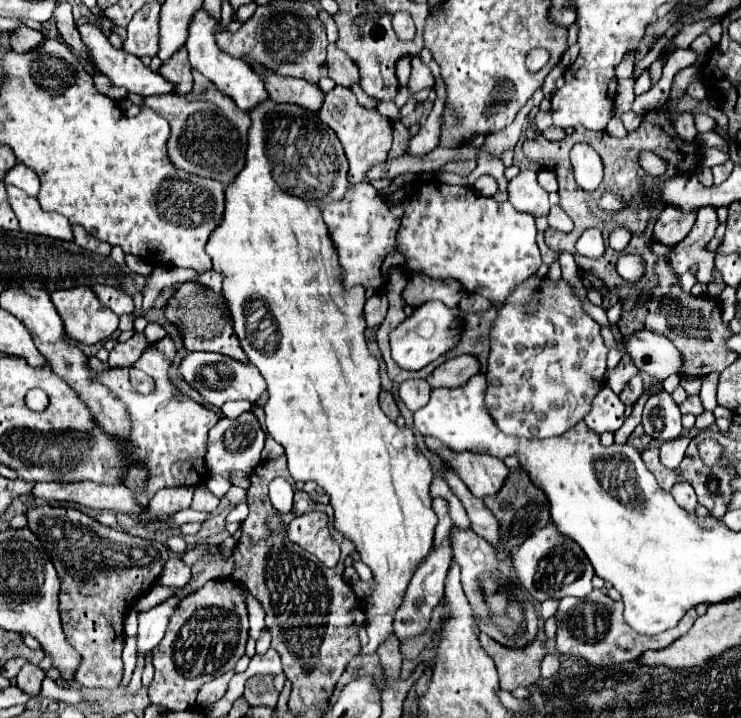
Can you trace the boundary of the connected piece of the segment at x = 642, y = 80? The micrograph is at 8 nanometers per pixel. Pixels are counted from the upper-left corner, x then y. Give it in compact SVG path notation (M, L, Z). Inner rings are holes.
M646 68L646 70L638 76L634 90L636 90L636 94L644 94L644 92L648 92L650 88L652 88L652 76L650 76L650 70Z

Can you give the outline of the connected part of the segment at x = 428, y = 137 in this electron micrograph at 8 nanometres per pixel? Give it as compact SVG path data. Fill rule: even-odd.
M442 77L435 79L434 90L437 95L434 108L432 108L426 124L410 140L410 148L406 152L408 156L424 156L424 154L428 154L430 150L434 150L438 146L438 138L440 138L440 116L442 116L446 99L446 86Z

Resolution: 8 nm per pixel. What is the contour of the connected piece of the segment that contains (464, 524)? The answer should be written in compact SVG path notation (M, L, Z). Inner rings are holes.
M448 492L448 494L444 496L444 500L448 502L452 522L454 522L456 526L460 526L460 528L470 528L470 520L468 520L468 516L466 516L466 512L464 512L462 502L460 502L452 492Z

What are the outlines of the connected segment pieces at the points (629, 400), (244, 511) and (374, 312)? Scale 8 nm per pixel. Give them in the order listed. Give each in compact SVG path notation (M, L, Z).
M637 374L636 376L630 379L624 390L620 392L620 400L622 400L624 404L632 406L632 404L634 404L636 400L638 400L638 396L640 396L643 391L644 387L642 378L641 376L639 376L639 374Z
M242 502L242 504L238 504L238 506L232 508L232 512L230 512L228 518L226 518L226 524L230 524L230 522L240 524L240 522L244 522L246 516L248 516L248 506Z
M372 294L368 300L366 300L366 306L364 306L364 314L366 314L366 324L376 328L382 324L384 316L386 316L386 310L388 310L388 300L382 300L380 294Z

